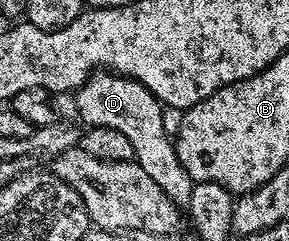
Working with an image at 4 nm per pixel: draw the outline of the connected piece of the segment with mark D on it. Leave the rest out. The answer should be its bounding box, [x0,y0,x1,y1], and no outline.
[74,71,196,209]

